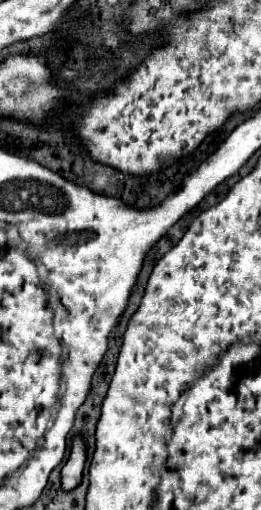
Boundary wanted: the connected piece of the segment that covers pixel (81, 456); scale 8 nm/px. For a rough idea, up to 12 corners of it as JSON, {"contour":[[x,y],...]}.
{"contour":[[72,438],[68,462],[62,468],[62,488],[80,484],[86,464],[86,440]]}

